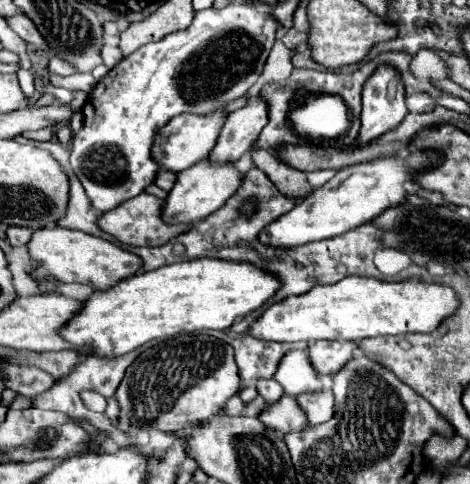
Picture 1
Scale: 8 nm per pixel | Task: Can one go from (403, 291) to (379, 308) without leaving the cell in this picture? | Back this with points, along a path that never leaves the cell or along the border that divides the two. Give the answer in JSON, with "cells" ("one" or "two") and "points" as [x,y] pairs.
{"cells":"one","points":[[412,299],[381,311]]}

